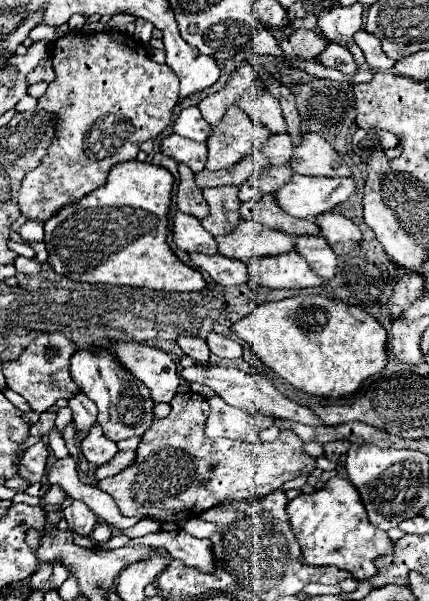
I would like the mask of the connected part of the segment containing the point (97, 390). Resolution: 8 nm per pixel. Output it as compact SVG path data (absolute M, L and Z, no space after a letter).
M82 349L72 355L70 361L72 381L80 387L80 391L96 403L98 407L98 423L104 429L104 435L112 441L122 441L128 437L140 437L154 421L154 399L150 397L148 387L144 383L136 383L132 371L124 369L122 363L112 355L112 351L94 353L90 349Z

